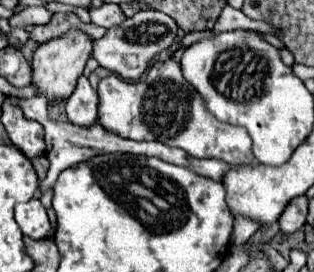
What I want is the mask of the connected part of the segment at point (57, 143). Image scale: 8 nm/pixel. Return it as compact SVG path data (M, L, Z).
M37 94L35 98L29 98L29 100L21 100L21 108L25 112L27 118L31 120L37 120L43 124L45 128L45 140L47 140L47 158L51 162L51 168L45 176L45 180L39 182L39 190L41 194L47 192L53 182L57 180L59 172L73 166L73 164L79 164L83 160L89 160L97 154L105 154L105 152L125 152L125 154L135 154L135 156L155 156L159 160L165 160L169 164L175 164L175 166L183 166L183 168L189 168L191 172L195 174L201 174L201 176L207 176L211 180L221 180L221 174L225 174L225 162L217 162L217 160L199 160L199 158L193 158L189 156L185 150L181 148L169 148L161 142L137 142L137 140L129 140L129 138L121 138L119 134L115 132L109 132L105 130L99 122L95 122L93 126L75 126L71 122L53 122L49 116L47 116L47 98Z

